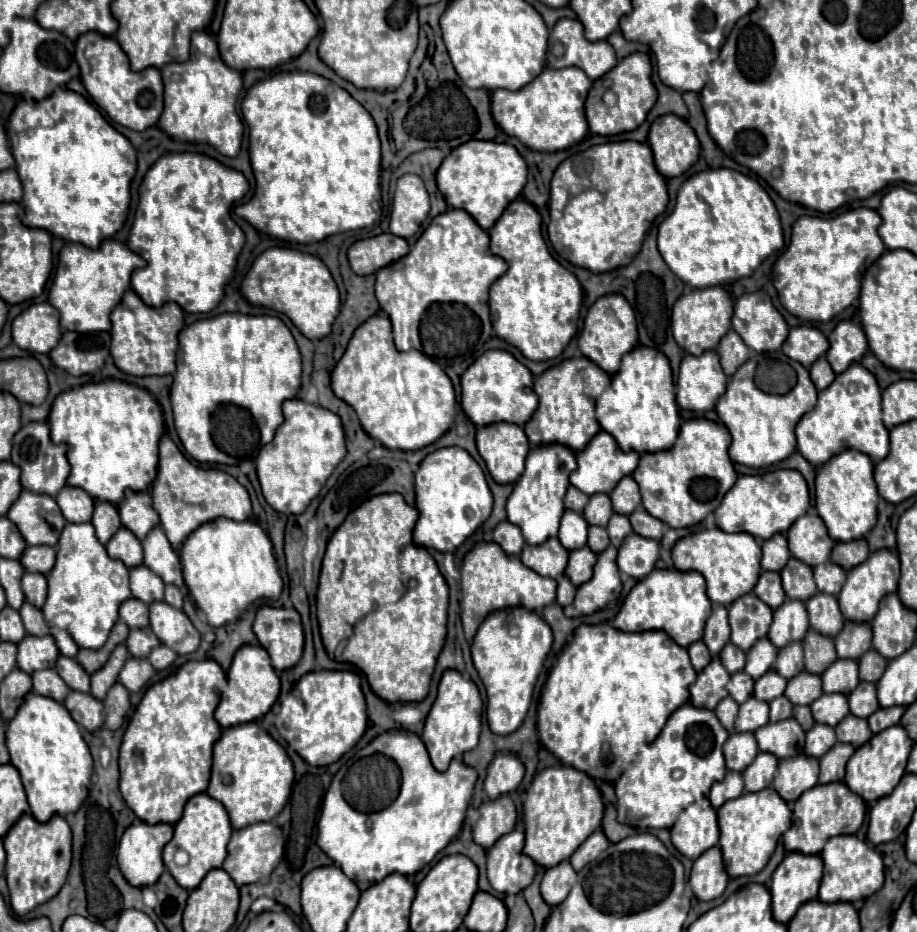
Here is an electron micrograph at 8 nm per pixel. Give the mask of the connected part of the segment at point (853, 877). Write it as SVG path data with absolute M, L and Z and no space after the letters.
M835 836L829 838L823 852L821 860L825 864L825 872L821 878L821 888L819 888L819 900L825 904L833 902L857 902L863 898L869 898L883 886L885 878L885 868L881 854L869 846L867 842L859 840L857 836Z

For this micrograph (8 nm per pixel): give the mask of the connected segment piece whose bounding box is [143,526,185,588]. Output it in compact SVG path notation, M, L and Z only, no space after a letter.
M161 526L153 528L149 536L143 540L143 550L145 550L145 560L143 564L153 570L165 584L173 584L183 588L183 574L181 574L181 562L177 552L171 548L165 532Z

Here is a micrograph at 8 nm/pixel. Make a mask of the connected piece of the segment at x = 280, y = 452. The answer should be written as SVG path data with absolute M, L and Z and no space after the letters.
M287 400L283 404L283 416L285 422L277 428L273 442L265 444L257 456L257 476L261 492L273 510L301 514L343 460L345 436L337 414L303 400Z

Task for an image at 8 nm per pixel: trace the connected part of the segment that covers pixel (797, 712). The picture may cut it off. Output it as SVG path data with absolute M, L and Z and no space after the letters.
M793 706L793 718L801 724L801 728L807 732L807 730L811 730L813 728L813 724L815 724L815 720L813 720L813 716L811 716L811 710L809 710L809 706Z

